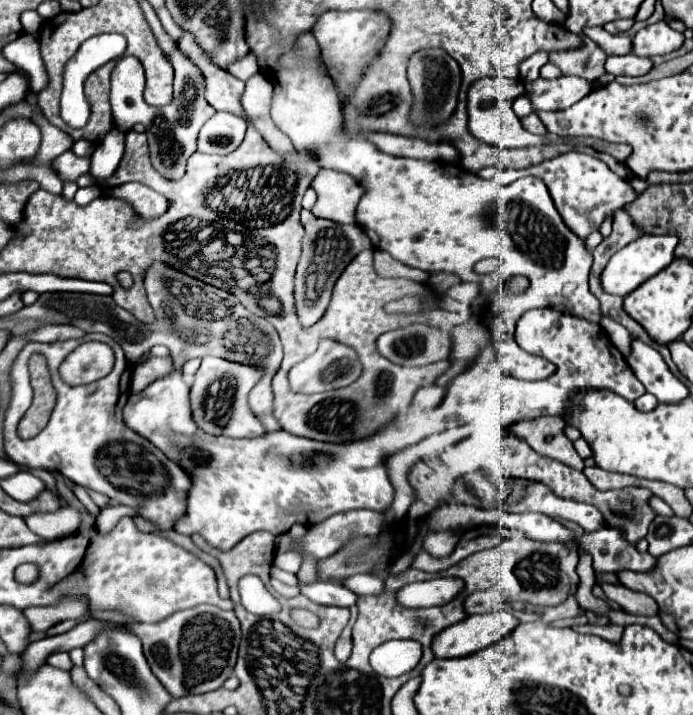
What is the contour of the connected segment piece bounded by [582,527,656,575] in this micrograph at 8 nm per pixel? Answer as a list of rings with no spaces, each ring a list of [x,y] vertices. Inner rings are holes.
[[[604,527],[594,533],[582,535],[582,547],[586,547],[594,557],[594,573],[602,575],[618,569],[646,571],[654,565],[654,557],[640,553],[634,543],[626,541],[620,529]]]

